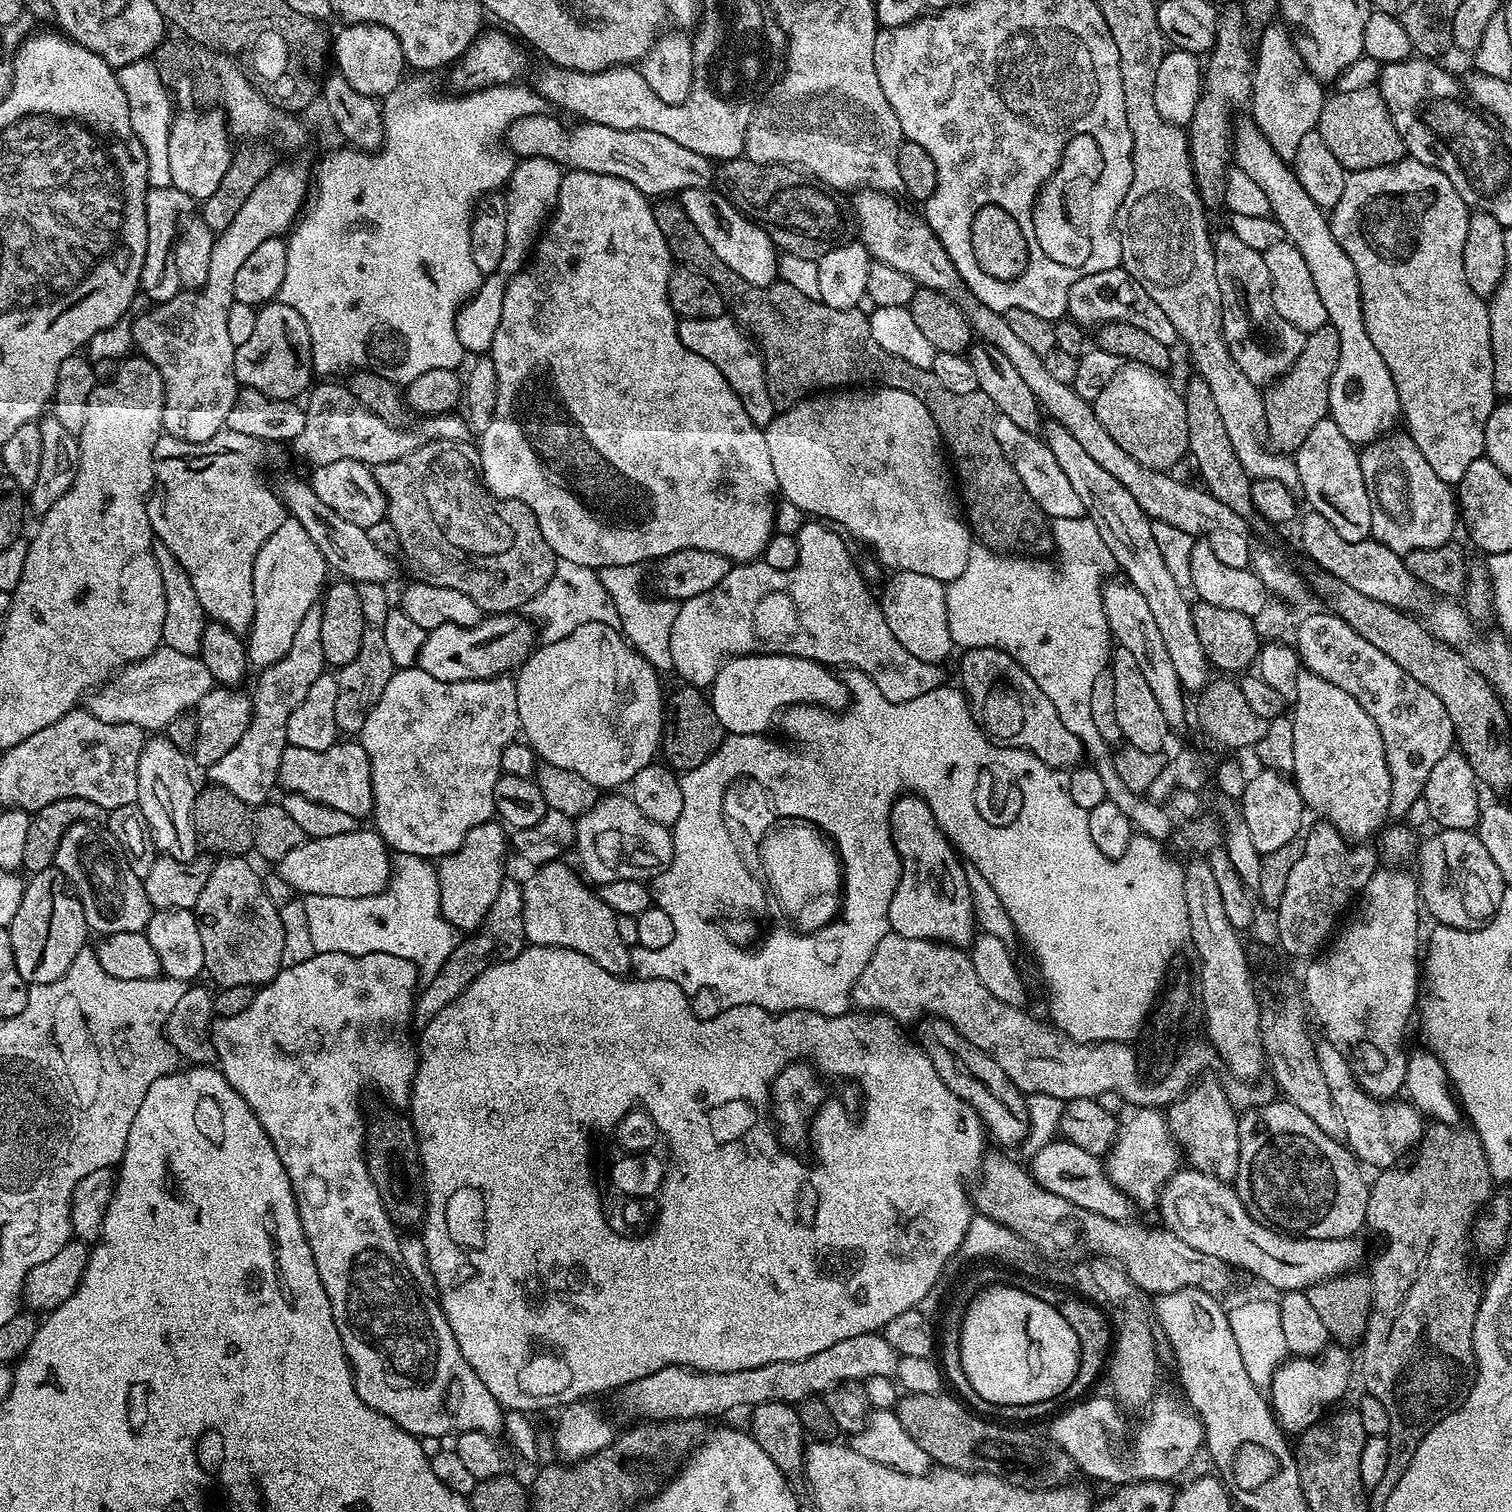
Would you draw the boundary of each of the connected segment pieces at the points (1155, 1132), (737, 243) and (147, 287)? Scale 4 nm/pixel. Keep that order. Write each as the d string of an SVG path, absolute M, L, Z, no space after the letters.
M1137 1107L1129 1120L1121 1119L1116 1130L1116 1140L1112 1144L1104 1168L1110 1182L1118 1186L1139 1209L1155 1209L1164 1183L1173 1176L1182 1164L1182 1149L1168 1128L1165 1113L1159 1108Z
M711 187L688 188L679 193L678 203L684 209L686 218L690 218L694 230L698 230L698 234L710 242L710 250L714 250L714 254L722 258L722 262L726 262L726 266L730 266L738 278L746 278L746 282L759 288L771 288L777 283L778 251L772 245L771 238L756 225L759 223L755 219L732 205L723 192Z
M149 187L144 194L144 209L146 210L146 258L142 262L139 291L153 305L158 305L174 298L182 291L172 251L181 229L194 216L194 201L190 194L182 194L182 190L177 188Z

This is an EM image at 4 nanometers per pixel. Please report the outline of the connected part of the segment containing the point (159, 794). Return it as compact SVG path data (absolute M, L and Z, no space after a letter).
M156 734L145 739L144 749L138 758L138 794L136 803L140 805L142 814L146 814L146 822L150 822L152 837L156 843L156 851L161 856L169 856L174 860L195 860L198 856L198 841L192 825L192 807L196 801L197 789L192 788L192 780L188 777L188 764L184 761L185 753L169 742L164 734Z

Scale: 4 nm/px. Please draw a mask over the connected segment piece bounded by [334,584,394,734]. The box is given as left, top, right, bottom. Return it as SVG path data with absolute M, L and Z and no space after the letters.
M362 584L358 587L358 598L362 598L362 618L365 627L362 646L358 646L358 658L343 665L335 673L338 682L338 702L334 706L334 718L341 733L359 733L360 727L366 722L366 714L370 714L378 698L382 698L382 690L386 690L386 682L390 682L394 671L386 638L382 635L382 626L386 622L386 614L390 607L388 590L382 584Z

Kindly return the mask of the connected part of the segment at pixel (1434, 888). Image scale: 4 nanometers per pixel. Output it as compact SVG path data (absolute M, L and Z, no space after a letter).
M1440 828L1433 836L1428 836L1424 841L1419 841L1418 856L1420 852L1419 899L1423 907L1428 907L1430 915L1436 919L1437 925L1445 928L1467 928L1475 930L1491 920L1492 915L1498 910L1505 890L1505 882L1498 866L1490 858L1489 851L1482 846L1477 833L1472 830L1454 830L1453 828Z

